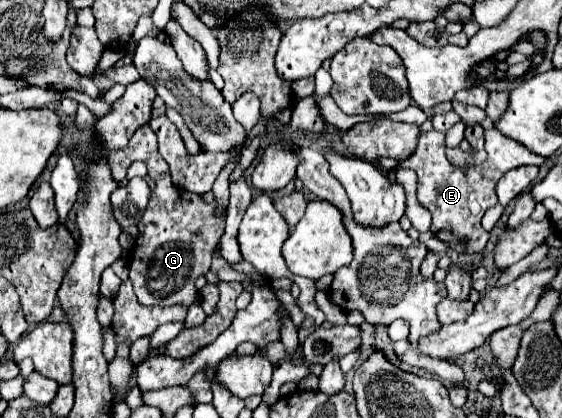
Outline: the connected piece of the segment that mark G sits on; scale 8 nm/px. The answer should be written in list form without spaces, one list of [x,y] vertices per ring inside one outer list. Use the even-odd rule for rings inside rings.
[[[147,125],[135,131],[127,149],[109,151],[109,167],[113,179],[125,179],[127,169],[133,161],[143,161],[147,165],[149,177],[155,181],[147,213],[143,213],[137,225],[139,237],[135,239],[135,245],[129,255],[129,279],[133,283],[135,295],[143,305],[191,307],[199,297],[195,281],[211,267],[211,253],[225,231],[225,217],[217,215],[215,201],[205,203],[201,195],[189,193],[173,185],[169,165],[157,151],[157,137]]]

